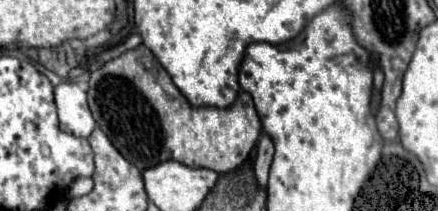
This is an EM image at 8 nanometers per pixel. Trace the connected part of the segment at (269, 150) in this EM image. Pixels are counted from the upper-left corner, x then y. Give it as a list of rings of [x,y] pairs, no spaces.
[[[263,133],[259,145],[257,145],[257,157],[255,157],[255,177],[259,181],[261,187],[267,185],[267,175],[269,175],[269,167],[273,161],[273,141]]]

